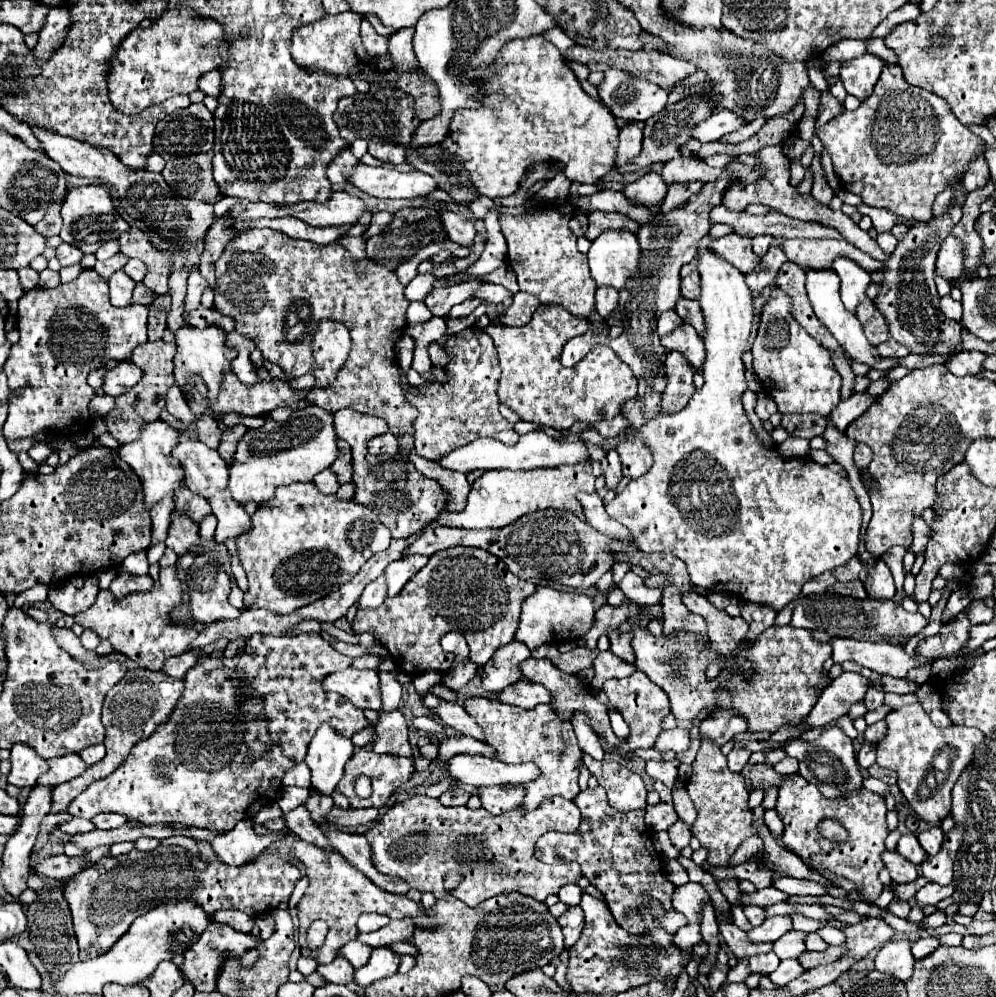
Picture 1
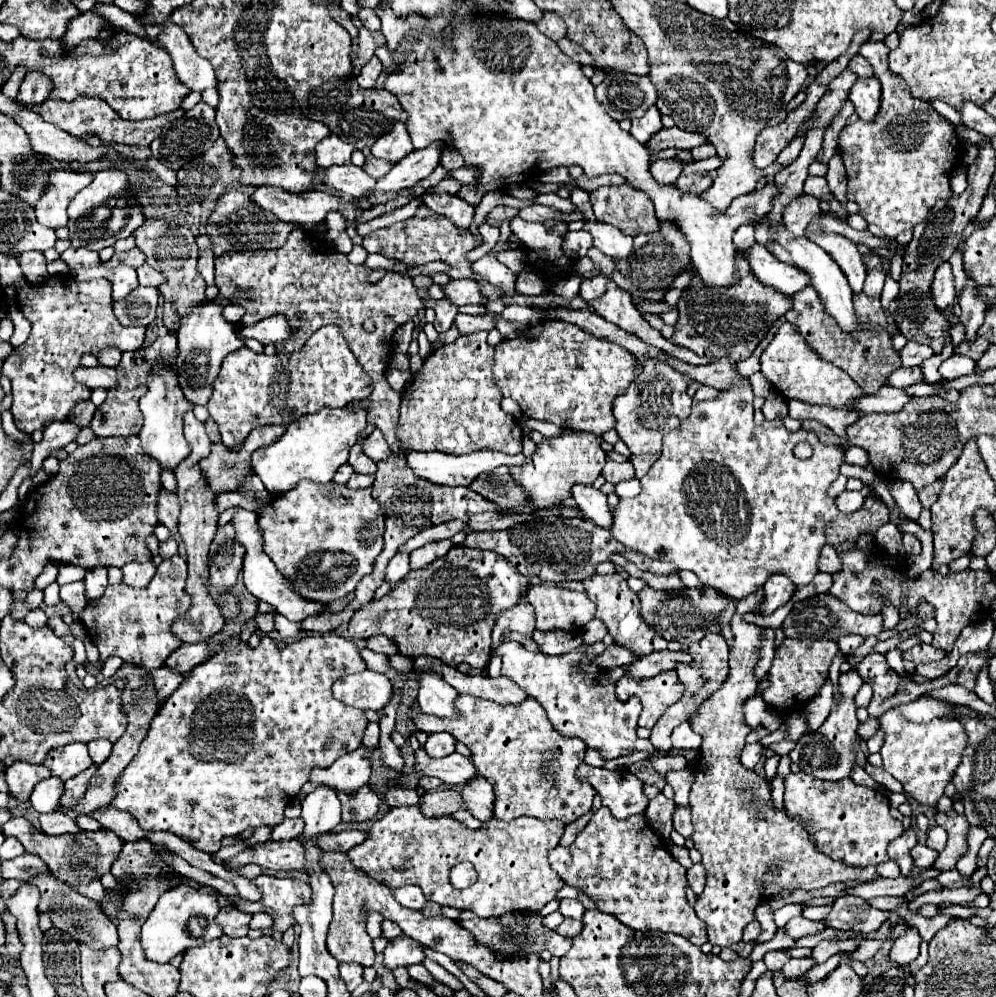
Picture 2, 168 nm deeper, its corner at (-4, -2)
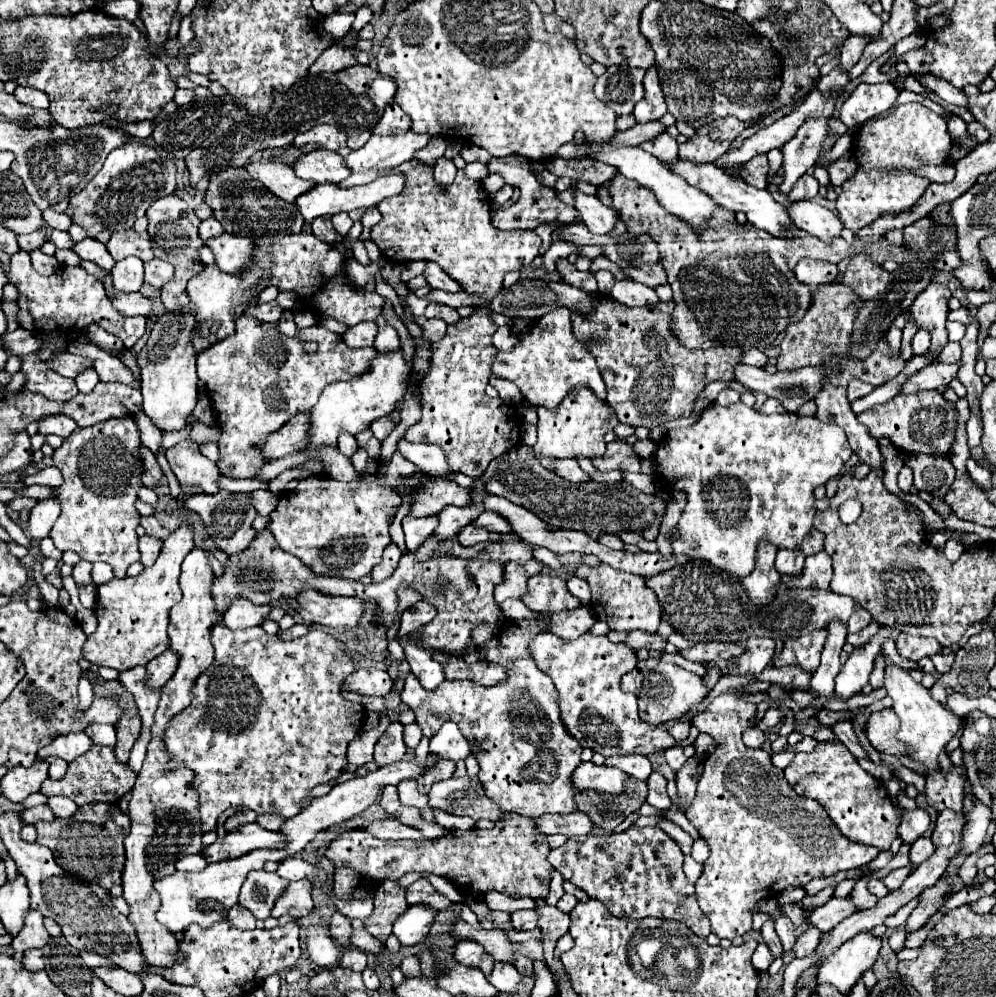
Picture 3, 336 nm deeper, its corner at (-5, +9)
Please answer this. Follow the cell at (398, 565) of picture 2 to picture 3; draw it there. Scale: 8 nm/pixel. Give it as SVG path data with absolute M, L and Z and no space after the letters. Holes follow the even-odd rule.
M406 515L402 519L402 527L404 527L404 533L406 533L408 551L418 549L422 545L422 541L434 533L436 525L438 525L438 515L428 515L428 517Z

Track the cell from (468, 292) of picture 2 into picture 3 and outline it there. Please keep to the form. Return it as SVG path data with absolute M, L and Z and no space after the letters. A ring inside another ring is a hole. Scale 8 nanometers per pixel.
M428 263L422 275L426 277L426 281L432 289L442 289L442 291L452 291L452 293L462 291L462 287L454 279L450 279L436 263Z

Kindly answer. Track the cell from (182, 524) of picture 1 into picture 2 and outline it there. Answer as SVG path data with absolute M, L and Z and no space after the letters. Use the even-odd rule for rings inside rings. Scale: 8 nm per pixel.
M161 490L159 494L159 510L157 510L157 516L159 516L159 522L165 524L173 536L177 536L177 526L179 526L179 500L177 500L177 494L173 492L165 492Z

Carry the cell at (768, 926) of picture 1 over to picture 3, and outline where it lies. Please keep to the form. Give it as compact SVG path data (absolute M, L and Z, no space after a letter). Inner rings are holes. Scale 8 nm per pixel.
M832 897L826 905L818 907L810 917L808 921L812 925L816 925L822 933L828 933L832 931L840 921L844 921L846 917L850 917L852 913L860 911L850 899L838 899L838 897Z

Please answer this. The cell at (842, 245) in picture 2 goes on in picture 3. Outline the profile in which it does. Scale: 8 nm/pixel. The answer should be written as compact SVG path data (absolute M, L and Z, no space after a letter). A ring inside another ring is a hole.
M798 201L796 205L790 205L788 215L792 217L792 223L798 229L808 231L810 235L818 237L824 243L834 241L844 229L842 221L830 209L814 201Z

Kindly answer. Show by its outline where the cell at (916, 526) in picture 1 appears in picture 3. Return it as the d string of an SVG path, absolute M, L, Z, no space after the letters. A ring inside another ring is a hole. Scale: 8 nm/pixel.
M902 467L900 469L900 473L898 473L898 487L902 489L902 491L910 491L910 487L912 487L912 469L910 467Z

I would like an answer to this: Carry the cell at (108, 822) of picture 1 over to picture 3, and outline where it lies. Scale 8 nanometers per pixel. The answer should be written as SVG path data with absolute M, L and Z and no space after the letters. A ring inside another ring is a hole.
M48 797L48 807L56 817L70 817L78 809L78 805L68 797Z

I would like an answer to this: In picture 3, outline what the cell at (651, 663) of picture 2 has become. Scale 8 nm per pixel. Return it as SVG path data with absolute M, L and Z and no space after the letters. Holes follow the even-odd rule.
M698 643L692 649L680 651L684 659L708 663L708 661L720 661L720 659L732 659L744 653L744 645L740 643Z

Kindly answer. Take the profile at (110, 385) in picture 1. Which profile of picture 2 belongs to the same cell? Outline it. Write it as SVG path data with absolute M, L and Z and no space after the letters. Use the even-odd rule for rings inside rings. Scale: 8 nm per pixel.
M95 366L95 368L79 368L75 370L75 380L85 384L87 388L95 390L95 388L105 388L111 390L117 384L117 376L115 376L115 368L103 368L103 366Z

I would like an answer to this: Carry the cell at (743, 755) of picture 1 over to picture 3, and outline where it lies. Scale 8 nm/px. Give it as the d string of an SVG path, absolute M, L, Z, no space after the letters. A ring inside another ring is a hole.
M750 727L746 733L744 733L744 743L746 747L752 747L752 749L758 749L762 747L766 741L766 733L762 733L758 727Z

